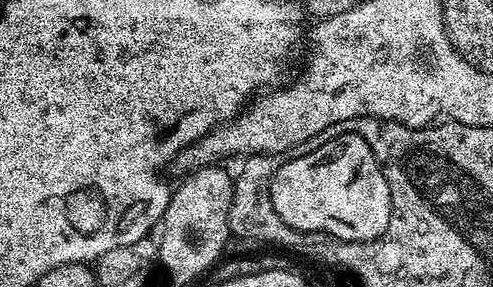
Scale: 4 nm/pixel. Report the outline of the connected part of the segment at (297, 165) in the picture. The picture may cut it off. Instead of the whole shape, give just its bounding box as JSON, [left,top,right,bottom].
[269,132,391,243]

